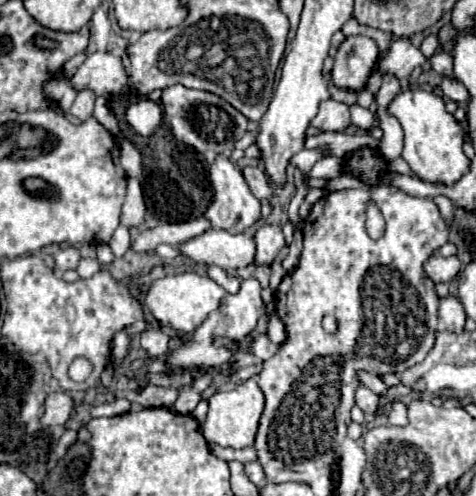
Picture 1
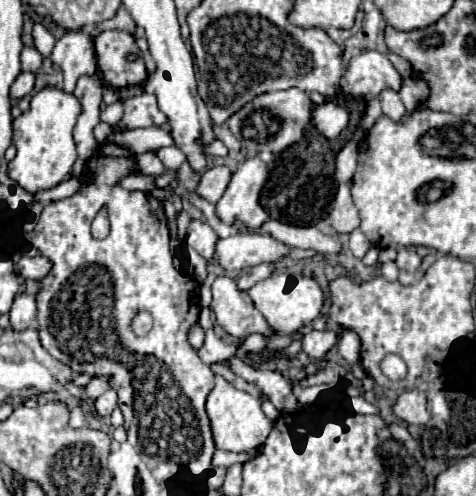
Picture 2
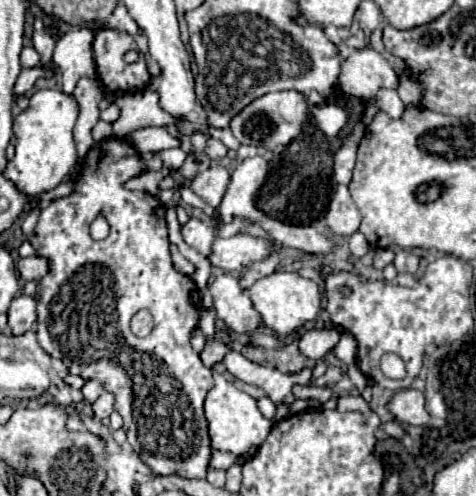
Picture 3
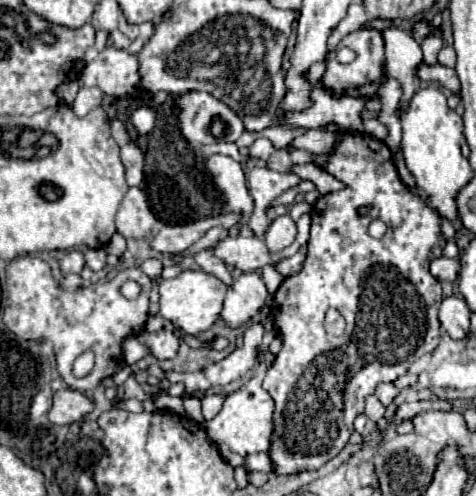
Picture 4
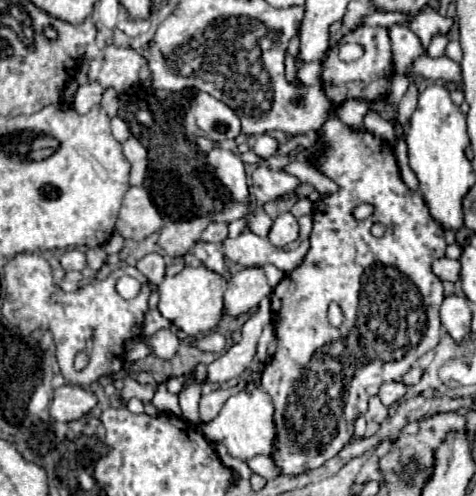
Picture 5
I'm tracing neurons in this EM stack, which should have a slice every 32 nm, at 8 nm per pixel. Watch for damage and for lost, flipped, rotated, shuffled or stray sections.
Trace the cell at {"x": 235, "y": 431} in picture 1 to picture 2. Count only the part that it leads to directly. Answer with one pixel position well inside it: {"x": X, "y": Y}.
{"x": 234, "y": 418}

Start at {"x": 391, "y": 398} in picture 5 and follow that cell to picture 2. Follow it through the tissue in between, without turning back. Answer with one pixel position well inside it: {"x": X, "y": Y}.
{"x": 94, "y": 387}

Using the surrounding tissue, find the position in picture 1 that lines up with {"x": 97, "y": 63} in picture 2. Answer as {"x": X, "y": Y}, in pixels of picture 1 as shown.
{"x": 377, "y": 68}

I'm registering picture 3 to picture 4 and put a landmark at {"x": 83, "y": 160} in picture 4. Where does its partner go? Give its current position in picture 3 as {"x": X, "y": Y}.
{"x": 392, "y": 160}

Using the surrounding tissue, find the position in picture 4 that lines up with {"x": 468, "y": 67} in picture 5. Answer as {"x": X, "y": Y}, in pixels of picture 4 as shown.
{"x": 463, "y": 71}

